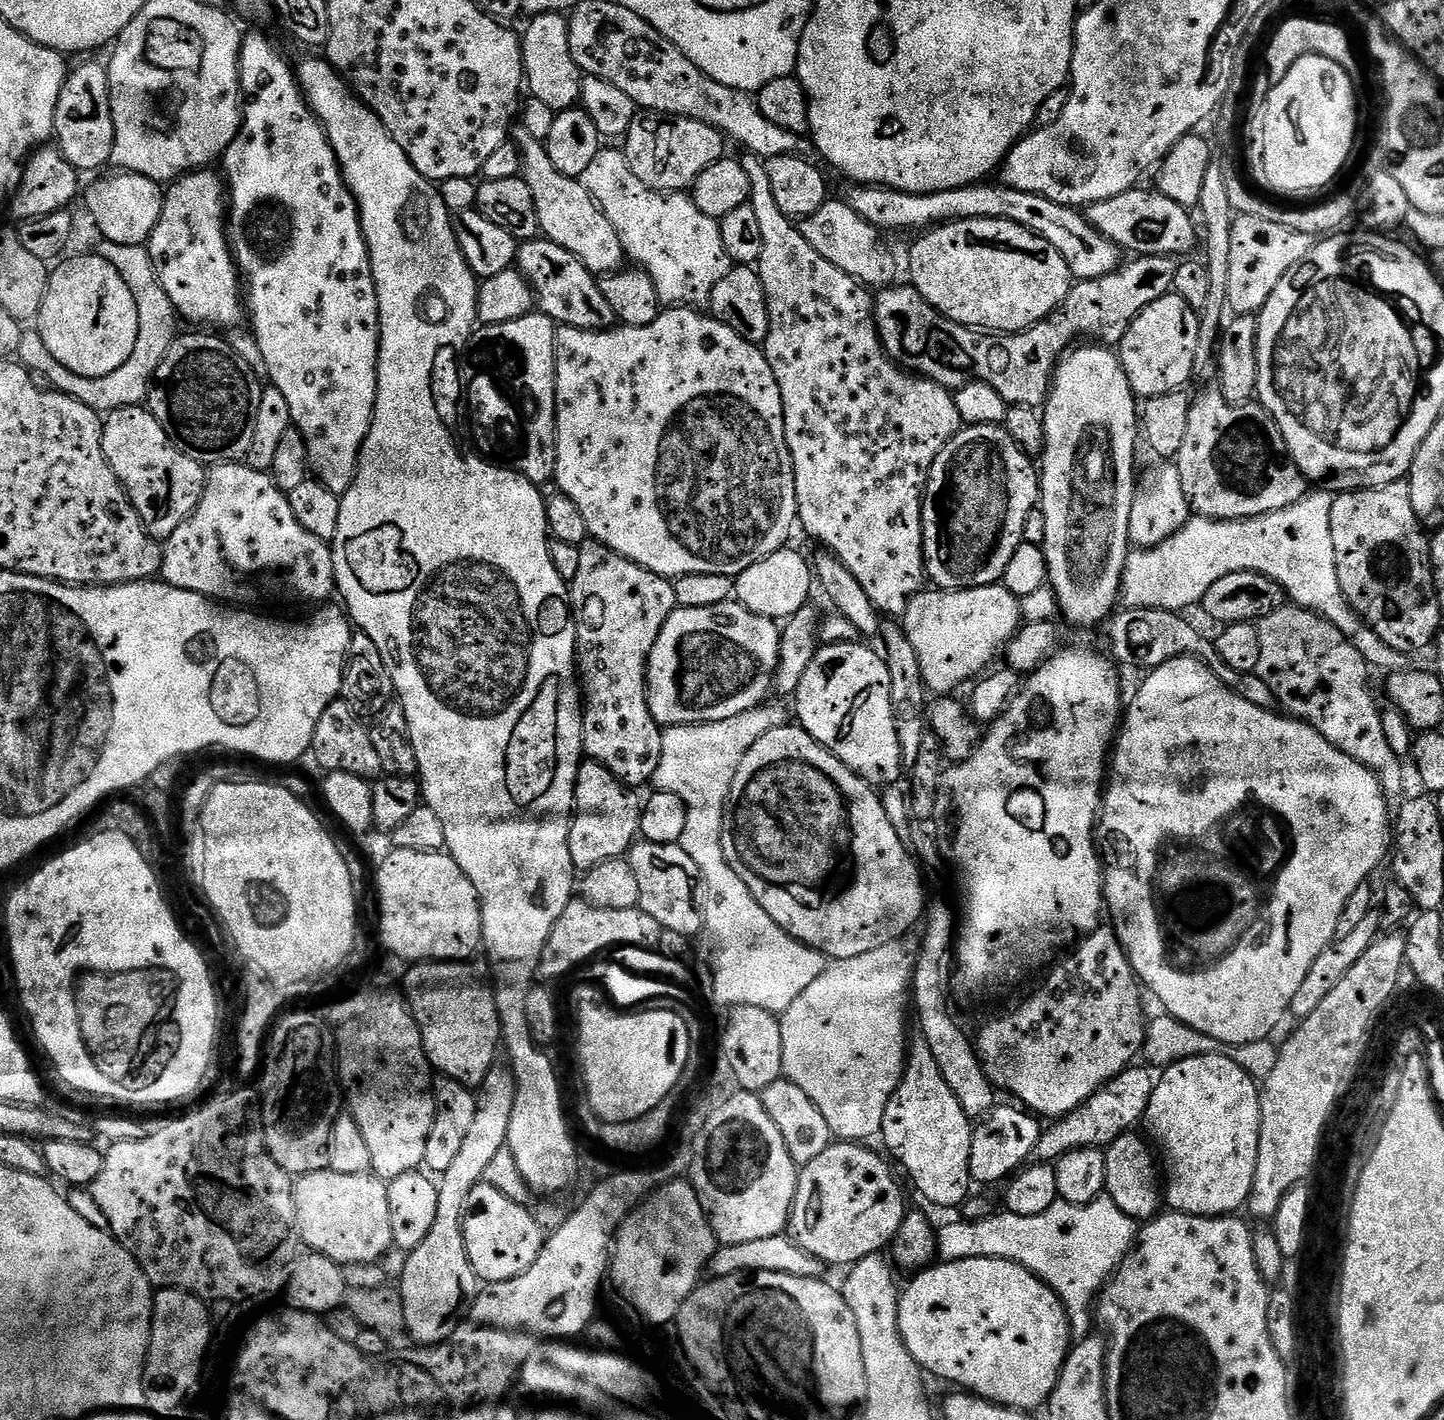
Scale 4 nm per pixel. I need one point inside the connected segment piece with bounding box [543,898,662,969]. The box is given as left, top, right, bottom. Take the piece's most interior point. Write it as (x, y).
(583, 924)

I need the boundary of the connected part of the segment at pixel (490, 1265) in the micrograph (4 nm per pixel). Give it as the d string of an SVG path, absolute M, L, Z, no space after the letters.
M481 1182L470 1190L468 1208L464 1212L464 1241L477 1281L497 1284L513 1280L538 1258L546 1232L528 1210L523 1204L510 1202L506 1194L498 1194L489 1184Z

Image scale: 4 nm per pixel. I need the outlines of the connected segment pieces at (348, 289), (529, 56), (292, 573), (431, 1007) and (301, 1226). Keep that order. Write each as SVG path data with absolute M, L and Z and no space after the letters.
M252 32L243 37L240 42L240 91L243 96L242 119L240 122L240 132L234 138L234 142L230 142L230 146L224 152L222 157L222 165L224 164L223 179L226 181L227 187L230 189L230 207L226 212L226 231L228 233L228 247L232 249L232 259L236 261L236 267L241 277L246 278L246 312L252 316L252 324L250 331L255 336L258 347L262 350L262 355L266 360L267 379L270 381L271 387L282 390L282 394L286 397L286 403L290 406L290 414L292 415L292 423L302 434L302 438L306 442L306 450L308 451L308 466L311 475L315 479L322 482L322 486L326 486L330 490L334 490L338 494L346 493L350 490L350 486L356 477L356 467L360 464L360 448L364 444L366 434L372 425L372 415L374 414L374 406L376 405L376 359L378 358L378 350L380 349L380 319L378 318L378 298L376 297L376 287L374 286L374 278L372 277L372 267L370 266L370 258L368 257L368 247L364 241L362 234L362 226L360 225L360 209L356 206L356 199L353 198L351 190L346 186L343 174L340 173L340 166L336 162L336 155L330 146L330 142L324 133L324 127L321 126L320 120L312 113L312 107L308 105L303 92L300 91L300 82L296 78L296 68L286 57L280 53L280 48L268 36L263 36L260 32Z
M543 12L541 16L531 17L527 22L529 23L528 29L522 32L522 43L524 46L524 78L527 91L532 91L529 92L531 99L546 102L546 106L550 106L555 112L563 112L566 108L577 107L580 99L582 73L570 54L567 19L559 12Z
M229 462L227 464L214 464L207 469L204 477L204 493L198 502L196 508L183 522L178 526L178 530L174 530L174 534L170 534L170 538L163 541L164 557L162 558L162 566L159 575L164 583L174 586L180 590L190 590L197 592L210 600L217 602L227 602L232 606L248 606L252 599L256 596L256 588L268 592L285 592L288 596L293 596L296 600L324 600L328 595L333 595L336 588L336 575L334 574L334 558L329 541L322 538L314 538L314 534L310 534L310 530L306 530L306 526L302 526L298 522L298 518L294 518L294 510L290 510L290 502L287 495L280 491L280 488L272 481L268 472L259 472L254 470L246 462Z
M463 960L416 962L409 968L412 969L404 976L402 992L412 1017L416 1019L429 1065L441 1076L462 1082L473 1090L479 1089L488 1071L497 1063L496 1048L498 1052L502 1044L500 1019L496 1013L493 989L489 987L490 980L485 969L483 972L482 969L475 968L472 962Z
M331 1170L307 1172L305 1176L295 1177L294 1214L299 1239L304 1240L313 1252L326 1254L334 1263L347 1266L350 1263L374 1263L383 1261L393 1251L390 1234L390 1202L386 1202L388 1185L367 1172L362 1174L338 1174Z

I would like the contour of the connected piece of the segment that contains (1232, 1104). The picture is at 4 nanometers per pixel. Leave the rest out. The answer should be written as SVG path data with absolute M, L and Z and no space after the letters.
M1219 1051L1204 1056L1188 1057L1165 1067L1160 1073L1160 1081L1154 1090L1154 1098L1150 1098L1146 1124L1156 1131L1162 1147L1168 1151L1172 1159L1172 1181L1167 1181L1168 1196L1166 1192L1167 1207L1173 1212L1193 1212L1195 1216L1226 1216L1239 1213L1245 1207L1252 1193L1258 1170L1258 1152L1260 1150L1260 1127L1262 1126L1262 1110L1260 1109L1260 1088L1254 1077L1238 1063L1231 1055L1222 1056Z

